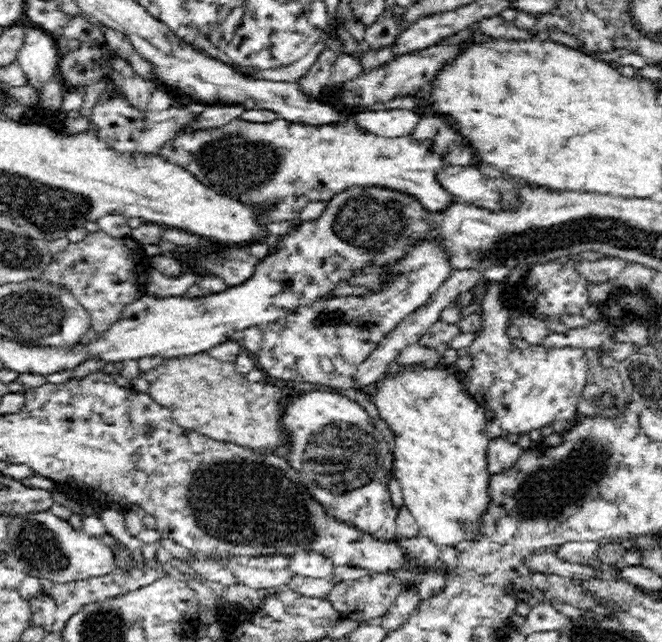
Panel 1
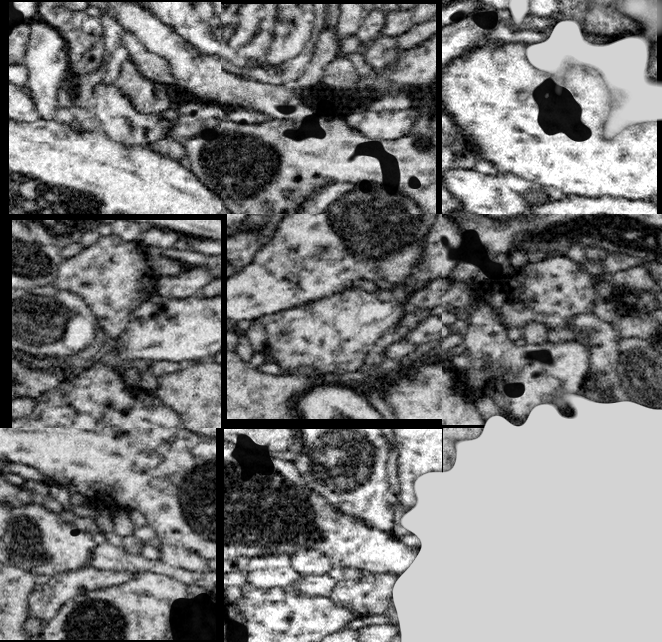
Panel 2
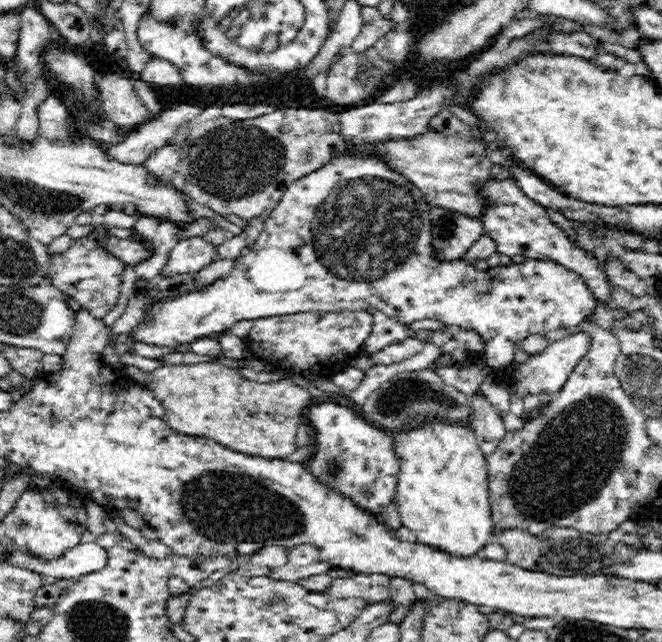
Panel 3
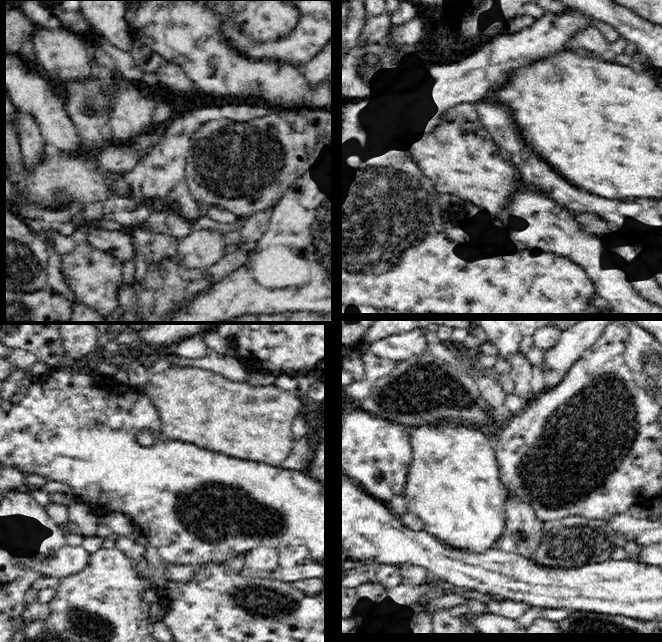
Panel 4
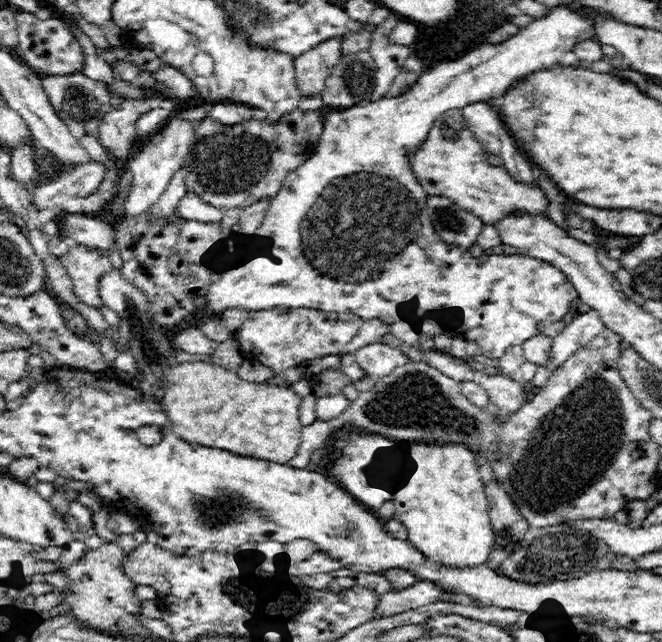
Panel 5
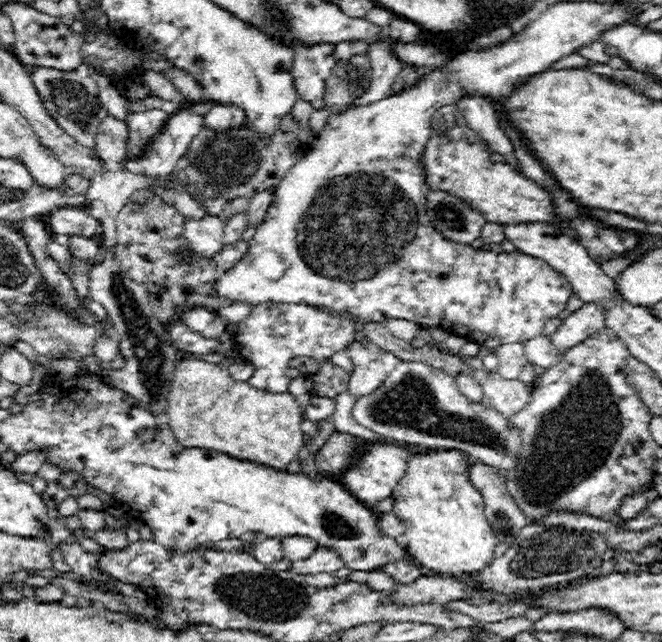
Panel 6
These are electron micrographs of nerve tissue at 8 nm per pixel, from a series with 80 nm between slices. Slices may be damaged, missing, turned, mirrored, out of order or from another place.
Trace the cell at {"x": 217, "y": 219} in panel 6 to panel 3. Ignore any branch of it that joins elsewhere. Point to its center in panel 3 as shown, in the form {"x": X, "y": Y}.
{"x": 189, "y": 256}

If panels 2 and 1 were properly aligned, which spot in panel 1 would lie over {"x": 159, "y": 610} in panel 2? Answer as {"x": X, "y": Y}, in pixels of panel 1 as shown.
{"x": 164, "y": 613}

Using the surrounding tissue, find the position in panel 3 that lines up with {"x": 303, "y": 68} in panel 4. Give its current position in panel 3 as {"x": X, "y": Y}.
{"x": 298, "y": 68}

